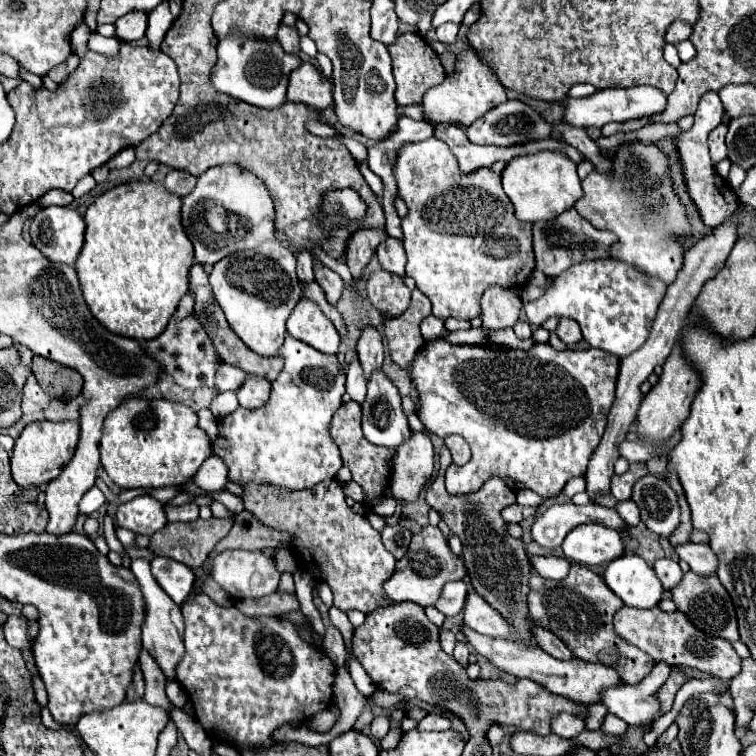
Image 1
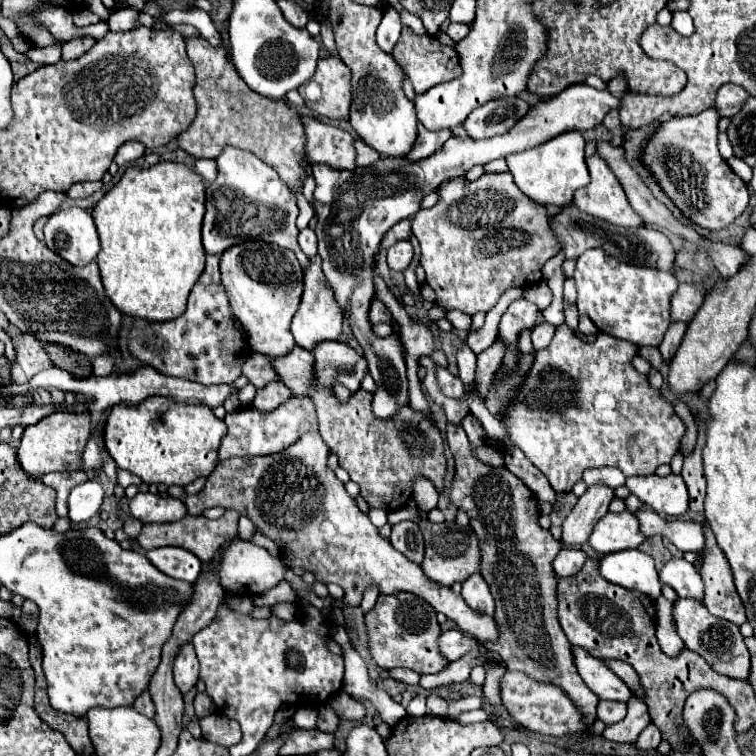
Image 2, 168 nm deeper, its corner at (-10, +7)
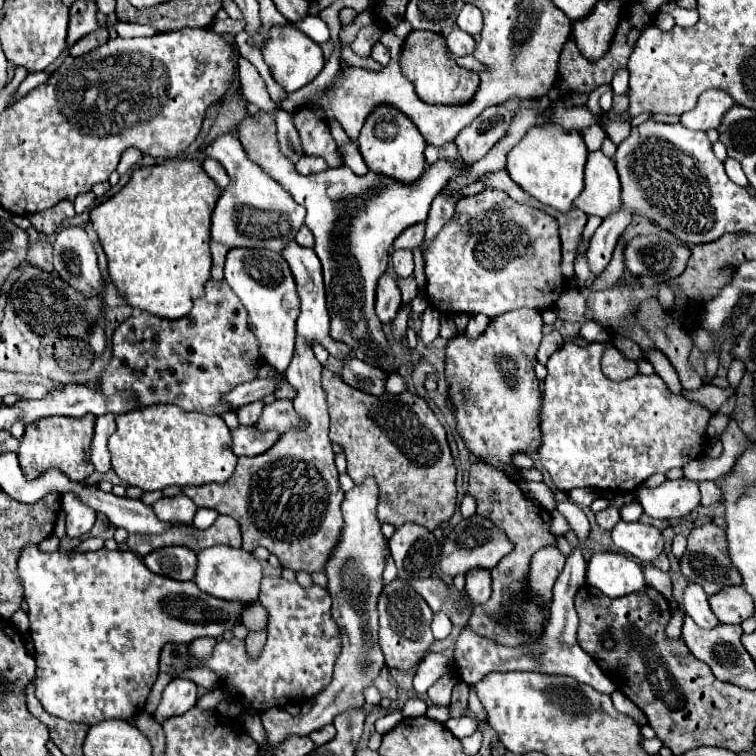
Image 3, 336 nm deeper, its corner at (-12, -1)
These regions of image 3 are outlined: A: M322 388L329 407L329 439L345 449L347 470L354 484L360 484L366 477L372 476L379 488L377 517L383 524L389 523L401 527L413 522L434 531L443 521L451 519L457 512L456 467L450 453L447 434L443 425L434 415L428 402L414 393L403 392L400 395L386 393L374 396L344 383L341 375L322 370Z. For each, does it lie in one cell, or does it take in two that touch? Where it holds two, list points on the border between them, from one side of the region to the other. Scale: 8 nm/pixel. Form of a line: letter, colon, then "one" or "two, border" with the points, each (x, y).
A: one

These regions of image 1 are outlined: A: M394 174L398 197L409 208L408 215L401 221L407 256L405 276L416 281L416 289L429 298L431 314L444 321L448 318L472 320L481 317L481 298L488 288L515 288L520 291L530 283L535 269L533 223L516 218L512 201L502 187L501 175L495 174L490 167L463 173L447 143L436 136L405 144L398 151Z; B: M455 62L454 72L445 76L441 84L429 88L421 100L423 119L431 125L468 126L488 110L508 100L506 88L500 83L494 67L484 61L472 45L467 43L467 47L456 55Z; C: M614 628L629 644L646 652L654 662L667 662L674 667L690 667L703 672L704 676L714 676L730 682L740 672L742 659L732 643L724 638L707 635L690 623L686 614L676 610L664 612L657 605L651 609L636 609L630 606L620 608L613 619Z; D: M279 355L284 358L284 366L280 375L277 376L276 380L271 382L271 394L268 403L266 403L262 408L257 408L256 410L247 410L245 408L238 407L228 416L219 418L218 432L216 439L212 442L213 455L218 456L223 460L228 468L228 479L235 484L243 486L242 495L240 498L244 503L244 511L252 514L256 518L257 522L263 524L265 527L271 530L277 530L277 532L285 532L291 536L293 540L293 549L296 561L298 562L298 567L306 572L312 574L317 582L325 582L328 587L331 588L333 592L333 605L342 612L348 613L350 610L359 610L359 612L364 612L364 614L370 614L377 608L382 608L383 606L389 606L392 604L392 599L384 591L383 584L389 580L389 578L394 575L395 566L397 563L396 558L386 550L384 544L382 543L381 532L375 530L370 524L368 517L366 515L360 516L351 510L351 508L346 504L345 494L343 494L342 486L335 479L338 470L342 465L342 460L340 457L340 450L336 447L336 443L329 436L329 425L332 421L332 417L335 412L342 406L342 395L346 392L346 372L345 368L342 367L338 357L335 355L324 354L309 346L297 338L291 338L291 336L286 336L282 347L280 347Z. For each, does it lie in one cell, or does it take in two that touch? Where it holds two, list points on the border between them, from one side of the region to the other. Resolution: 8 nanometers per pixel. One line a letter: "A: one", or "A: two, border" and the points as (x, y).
A: one
B: one
C: one
D: two, border (334, 478), (323, 479), (303, 489), (285, 488), (255, 480), (242, 485)

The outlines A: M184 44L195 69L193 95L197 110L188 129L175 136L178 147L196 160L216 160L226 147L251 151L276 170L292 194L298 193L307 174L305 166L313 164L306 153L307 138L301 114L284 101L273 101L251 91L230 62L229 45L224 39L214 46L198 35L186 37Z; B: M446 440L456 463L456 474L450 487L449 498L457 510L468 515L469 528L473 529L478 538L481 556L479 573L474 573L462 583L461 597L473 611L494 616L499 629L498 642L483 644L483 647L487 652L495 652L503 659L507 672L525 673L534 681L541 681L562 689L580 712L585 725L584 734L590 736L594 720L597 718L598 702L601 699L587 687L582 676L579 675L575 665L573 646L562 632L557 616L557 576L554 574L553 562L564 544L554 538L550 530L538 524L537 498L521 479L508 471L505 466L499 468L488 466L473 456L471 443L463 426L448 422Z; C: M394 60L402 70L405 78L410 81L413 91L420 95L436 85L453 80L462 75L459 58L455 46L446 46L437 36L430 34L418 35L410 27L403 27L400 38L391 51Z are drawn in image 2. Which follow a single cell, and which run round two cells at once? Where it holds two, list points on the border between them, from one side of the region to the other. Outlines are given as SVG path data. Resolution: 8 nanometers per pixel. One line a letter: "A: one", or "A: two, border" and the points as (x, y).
A: one
B: two, border (479, 571), (493, 596), (493, 615)
C: one

